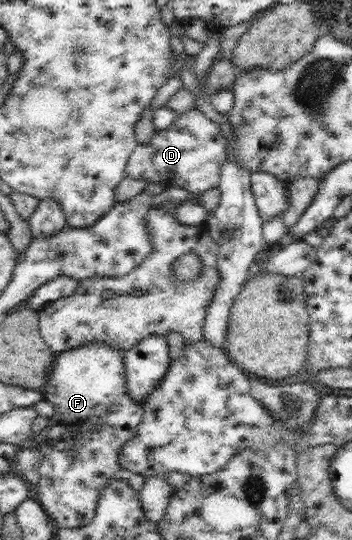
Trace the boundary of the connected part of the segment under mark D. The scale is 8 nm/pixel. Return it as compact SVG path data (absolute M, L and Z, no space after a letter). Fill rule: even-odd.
M200 109L177 115L172 126L154 133L149 143L138 143L126 164L126 175L133 180L160 183L165 188L179 186L199 201L210 188L219 187L222 165L227 156L227 139L211 118Z

